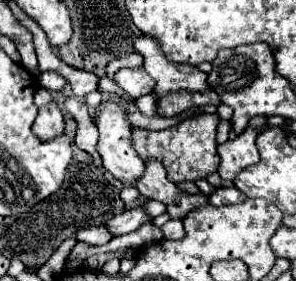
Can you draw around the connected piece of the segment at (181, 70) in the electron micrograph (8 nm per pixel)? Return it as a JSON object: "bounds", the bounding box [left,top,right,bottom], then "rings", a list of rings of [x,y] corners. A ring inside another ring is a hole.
{"bounds":[133,33,211,97],"rings":[[[141,33],[135,39],[133,47],[139,55],[143,55],[145,71],[157,81],[157,87],[153,91],[157,97],[163,97],[169,91],[179,91],[179,89],[187,89],[187,91],[209,91],[211,89],[207,87],[207,73],[199,71],[193,65],[167,61],[155,37]]]}

